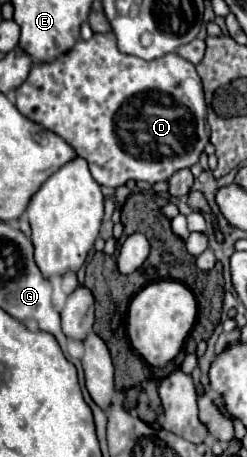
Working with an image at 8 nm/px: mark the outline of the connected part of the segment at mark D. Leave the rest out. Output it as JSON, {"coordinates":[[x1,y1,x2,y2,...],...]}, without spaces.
{"coordinates":[[114,32,94,34,90,40,78,40,72,50,56,56,52,62,34,62,22,86,16,88,16,108,28,120,58,134,78,156,88,160,90,174,100,186,122,186,128,180,162,182,182,168,192,168,210,140,206,122,206,102,200,76,194,64,166,54,166,58,142,60,122,54,116,48]]}

